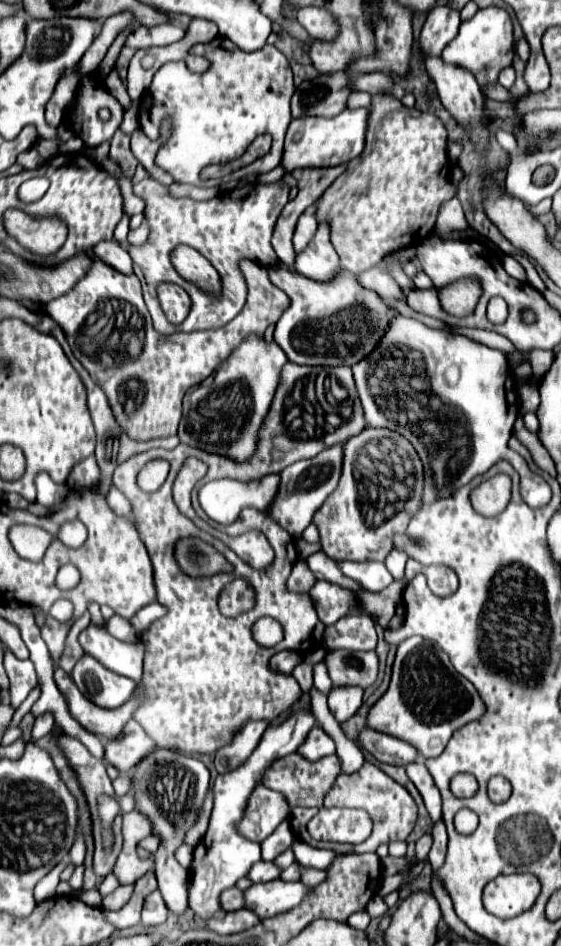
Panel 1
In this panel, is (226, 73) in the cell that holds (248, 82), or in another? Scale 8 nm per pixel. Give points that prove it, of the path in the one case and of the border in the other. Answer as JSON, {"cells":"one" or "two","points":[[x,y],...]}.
{"cells":"one","points":[[247,85]]}

